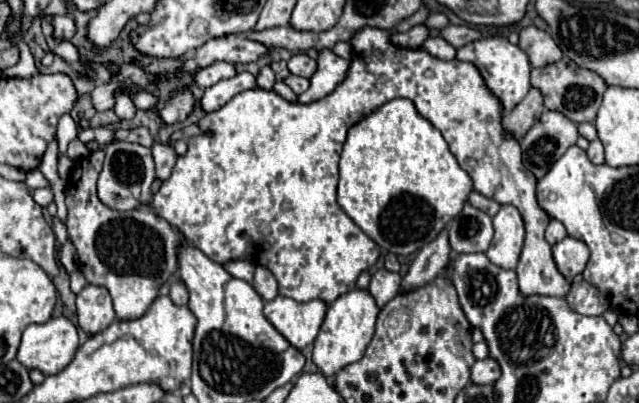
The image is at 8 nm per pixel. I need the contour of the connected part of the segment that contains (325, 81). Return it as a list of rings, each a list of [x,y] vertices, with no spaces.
[[[327,48],[321,50],[317,56],[317,72],[311,76],[311,86],[307,92],[298,96],[298,102],[309,104],[309,102],[315,102],[315,100],[327,96],[329,92],[333,92],[335,86],[345,78],[347,68],[349,68],[349,60],[343,62],[331,50],[327,50]]]

